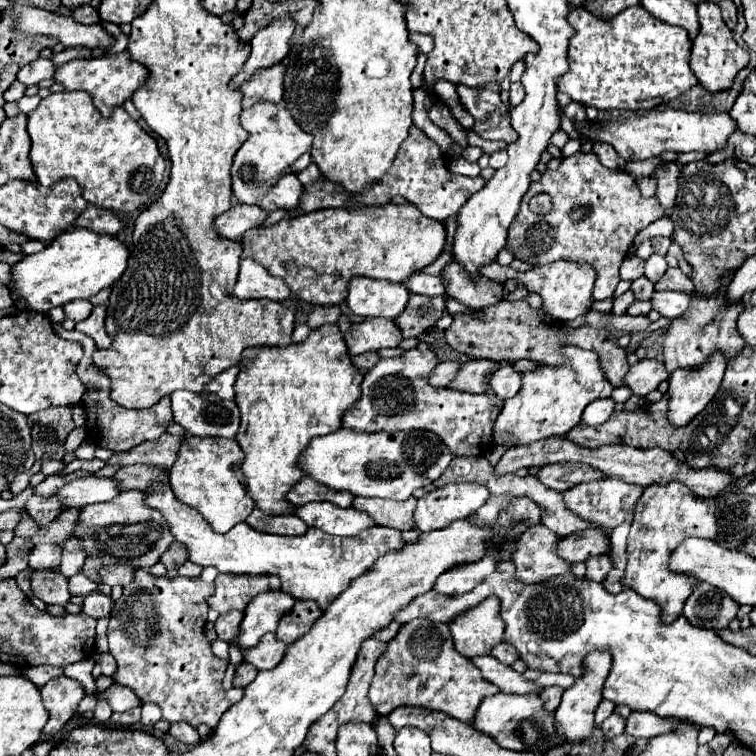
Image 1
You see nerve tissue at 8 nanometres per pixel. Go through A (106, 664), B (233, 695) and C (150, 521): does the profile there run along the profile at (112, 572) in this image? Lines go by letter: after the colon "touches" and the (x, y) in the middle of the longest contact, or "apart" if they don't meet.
A: apart
B: touches (132, 579)
C: touches (121, 564)

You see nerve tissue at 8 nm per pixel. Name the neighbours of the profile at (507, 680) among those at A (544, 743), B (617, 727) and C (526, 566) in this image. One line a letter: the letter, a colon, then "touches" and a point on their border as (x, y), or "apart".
A: touches (518, 693)
B: apart
C: apart

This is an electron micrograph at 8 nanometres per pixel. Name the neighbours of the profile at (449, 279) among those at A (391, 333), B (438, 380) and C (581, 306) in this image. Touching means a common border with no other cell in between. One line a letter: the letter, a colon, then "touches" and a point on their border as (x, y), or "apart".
A: apart
B: apart
C: touches (492, 279)

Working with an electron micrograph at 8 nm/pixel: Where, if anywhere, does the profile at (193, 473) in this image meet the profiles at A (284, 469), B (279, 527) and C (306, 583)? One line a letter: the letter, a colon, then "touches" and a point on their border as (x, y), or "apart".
A: touches (243, 474)
B: touches (249, 514)
C: touches (199, 512)

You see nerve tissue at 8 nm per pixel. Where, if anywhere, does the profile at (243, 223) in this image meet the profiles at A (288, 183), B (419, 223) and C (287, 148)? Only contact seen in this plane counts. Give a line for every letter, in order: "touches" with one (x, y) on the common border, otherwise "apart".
A: touches (263, 208)
B: touches (250, 229)
C: touches (246, 203)

